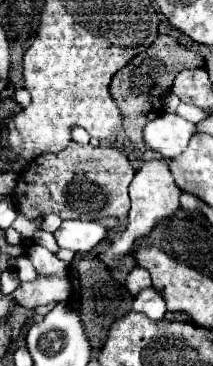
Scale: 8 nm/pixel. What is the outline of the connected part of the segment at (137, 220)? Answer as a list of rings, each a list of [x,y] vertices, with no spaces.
[[[166,158],[144,162],[136,170],[136,174],[132,178],[132,184],[130,184],[132,208],[130,208],[130,216],[128,216],[128,228],[122,233],[108,231],[108,235],[111,237],[110,248],[104,254],[100,254],[100,260],[104,264],[108,264],[110,268],[114,268],[118,264],[118,260],[132,248],[132,244],[134,244],[136,238],[148,234],[160,220],[164,220],[166,216],[170,216],[172,212],[176,212],[180,208],[180,192],[182,190],[174,184],[174,178],[170,174]]]

